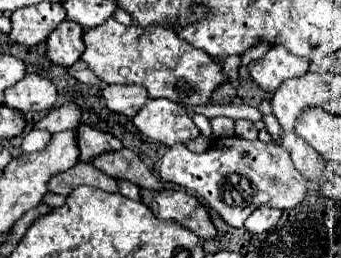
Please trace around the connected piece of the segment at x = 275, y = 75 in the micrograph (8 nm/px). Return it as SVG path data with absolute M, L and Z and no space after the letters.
M272 46L260 60L248 64L250 78L264 90L274 92L286 78L308 72L308 58L290 54L284 46Z

